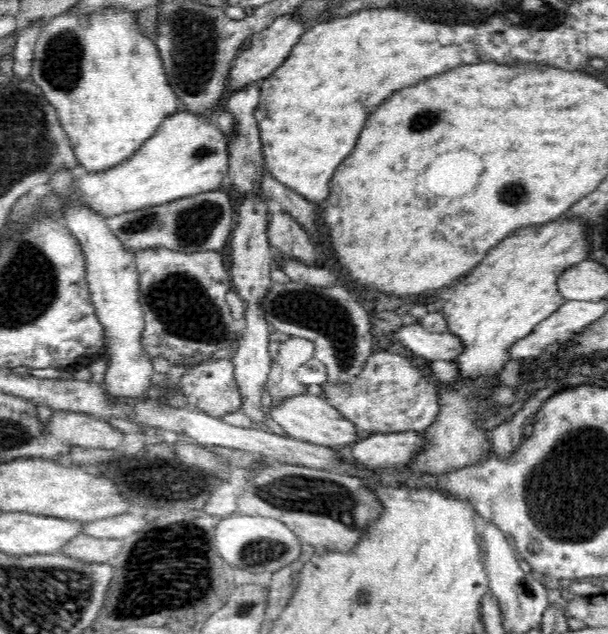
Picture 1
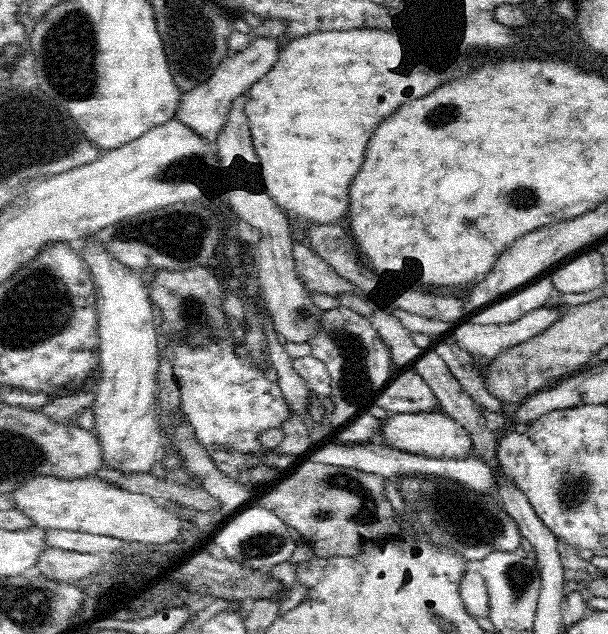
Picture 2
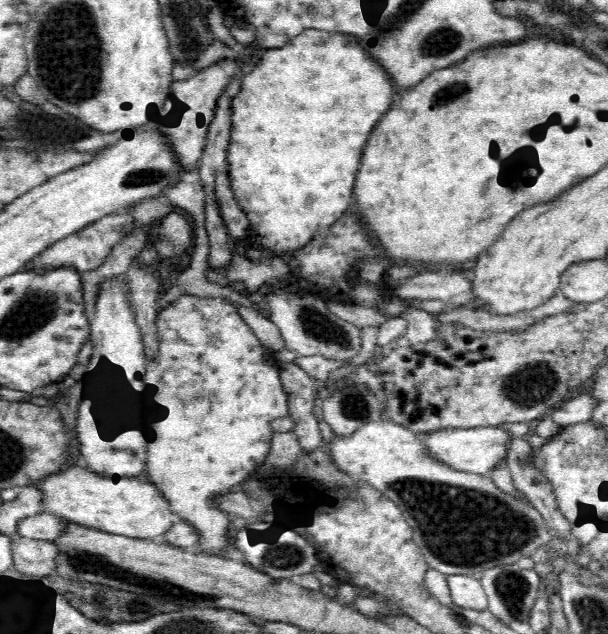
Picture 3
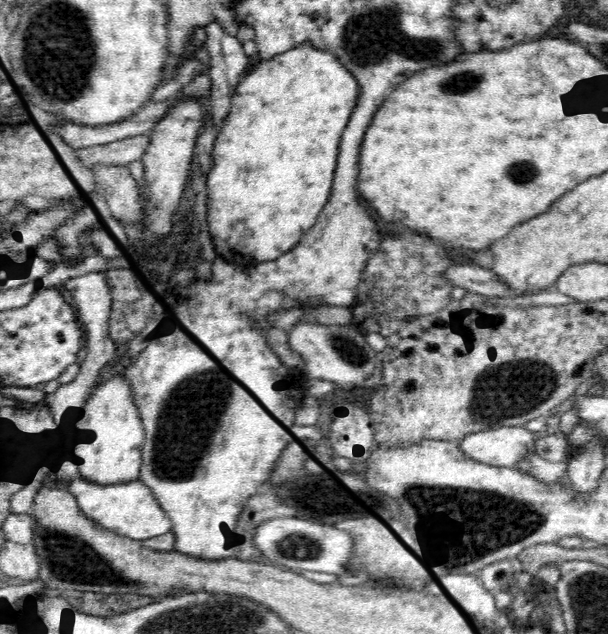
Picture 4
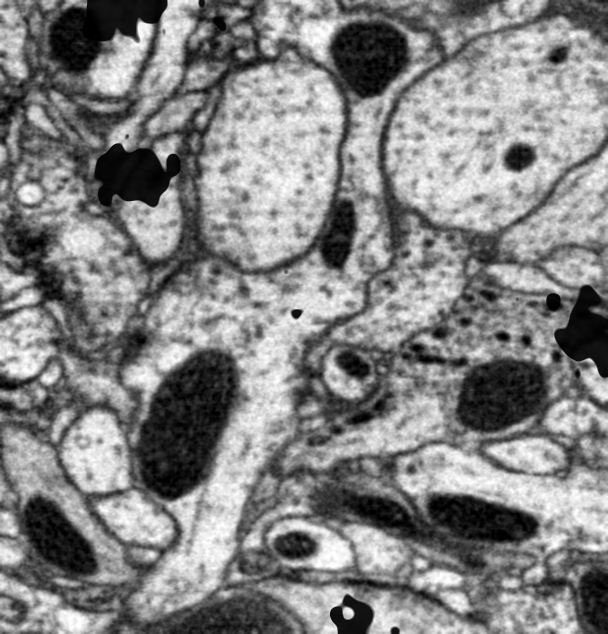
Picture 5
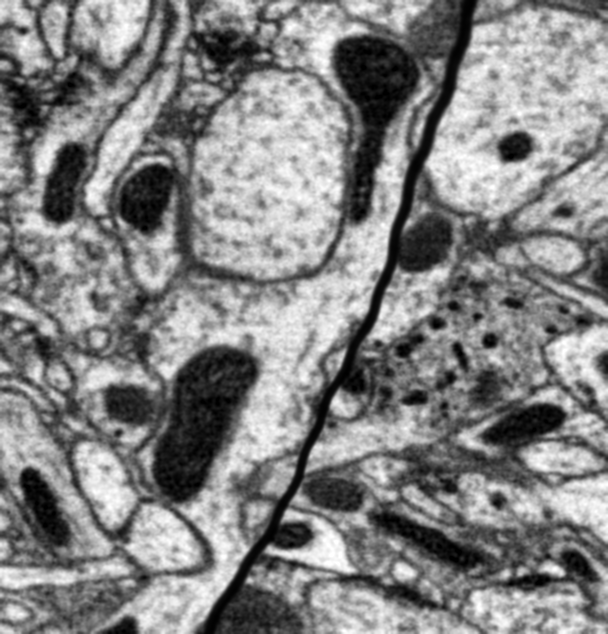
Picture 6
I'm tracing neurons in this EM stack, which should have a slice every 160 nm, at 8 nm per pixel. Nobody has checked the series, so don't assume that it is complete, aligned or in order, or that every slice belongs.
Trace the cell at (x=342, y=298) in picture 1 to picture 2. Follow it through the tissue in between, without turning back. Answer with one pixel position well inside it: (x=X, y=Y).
(x=349, y=345)

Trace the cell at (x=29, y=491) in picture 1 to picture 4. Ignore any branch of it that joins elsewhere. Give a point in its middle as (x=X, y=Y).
(x=129, y=508)

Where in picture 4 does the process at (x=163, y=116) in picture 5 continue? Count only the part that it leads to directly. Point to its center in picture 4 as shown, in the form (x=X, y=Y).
(x=130, y=150)

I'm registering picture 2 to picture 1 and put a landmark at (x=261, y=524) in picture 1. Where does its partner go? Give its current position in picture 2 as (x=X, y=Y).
(x=251, y=520)

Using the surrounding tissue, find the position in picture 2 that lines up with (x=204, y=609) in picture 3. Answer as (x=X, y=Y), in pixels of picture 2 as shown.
(x=195, y=597)

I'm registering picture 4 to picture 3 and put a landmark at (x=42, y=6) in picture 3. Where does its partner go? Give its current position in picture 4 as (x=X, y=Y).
(x=26, y=9)

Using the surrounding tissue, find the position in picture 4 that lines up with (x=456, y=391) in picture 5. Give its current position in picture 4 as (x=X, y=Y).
(x=458, y=389)

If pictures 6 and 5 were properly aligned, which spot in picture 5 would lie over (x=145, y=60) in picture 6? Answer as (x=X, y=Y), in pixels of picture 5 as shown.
(x=141, y=58)

